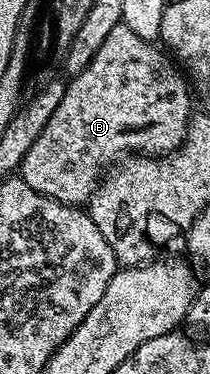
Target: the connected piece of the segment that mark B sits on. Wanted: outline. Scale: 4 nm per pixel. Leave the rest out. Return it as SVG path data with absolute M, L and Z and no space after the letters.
M120 22L104 38L104 43L87 67L66 83L66 92L64 97L60 97L60 105L56 105L56 113L48 117L48 125L44 125L36 141L29 146L28 153L24 153L20 177L32 185L36 193L61 203L82 205L91 198L90 186L98 179L98 159L113 151L126 151L129 147L135 147L138 153L158 155L175 152L182 145L192 113L192 91L183 72L171 62L167 52L162 49L157 51L154 46L151 40L136 37L128 25Z

